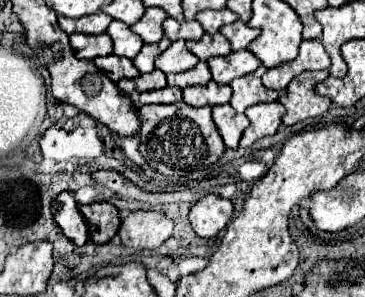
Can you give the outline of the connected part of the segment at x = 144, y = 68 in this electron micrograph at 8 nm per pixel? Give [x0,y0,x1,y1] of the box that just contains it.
[134,45,158,73]

